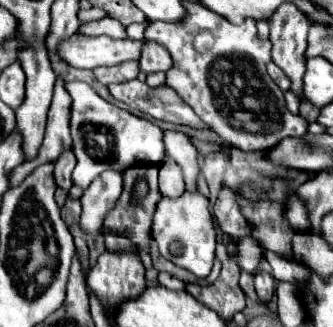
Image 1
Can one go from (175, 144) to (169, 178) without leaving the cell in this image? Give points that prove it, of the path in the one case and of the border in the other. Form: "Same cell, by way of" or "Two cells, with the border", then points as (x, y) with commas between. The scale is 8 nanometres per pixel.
Two cells, with the border (167, 157), (172, 158), (172, 160), (175, 160), (181, 166), (183, 172), (183, 179), (185, 180), (186, 191)

